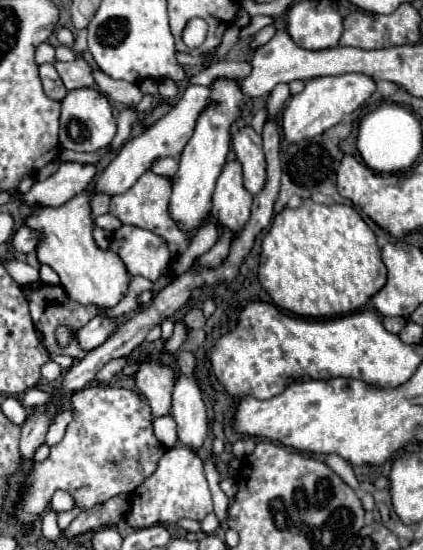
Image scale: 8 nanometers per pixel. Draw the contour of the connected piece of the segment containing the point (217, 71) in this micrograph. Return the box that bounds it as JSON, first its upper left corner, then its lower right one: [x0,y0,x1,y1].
[190,60,250,86]

